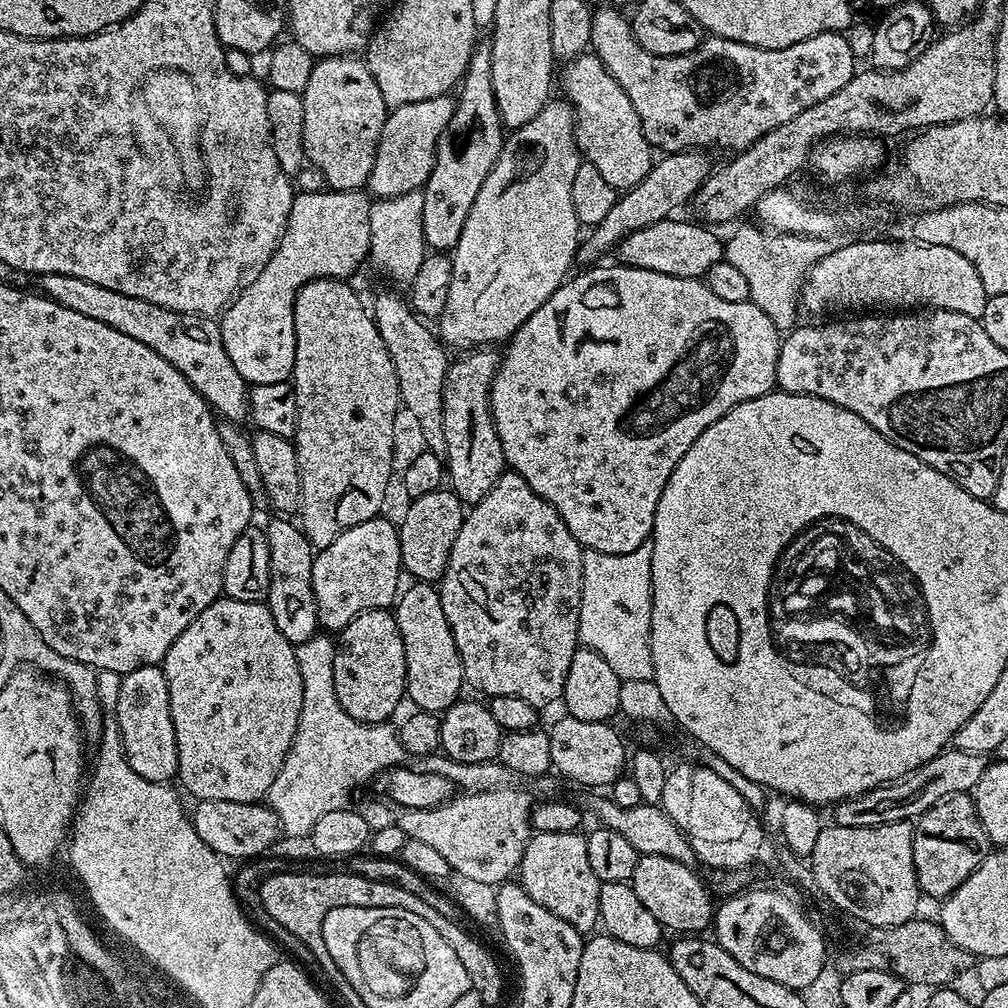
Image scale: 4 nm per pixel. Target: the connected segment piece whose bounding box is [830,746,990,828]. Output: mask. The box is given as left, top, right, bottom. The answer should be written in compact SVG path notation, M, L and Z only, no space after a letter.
M949 746L938 753L930 762L908 772L902 778L880 784L877 788L866 790L857 796L838 800L831 805L830 818L832 824L861 828L862 826L882 826L890 822L915 821L930 806L934 806L942 798L959 792L971 793L978 786L978 778L982 778L982 770L990 763L989 757L974 752L963 752L955 746Z

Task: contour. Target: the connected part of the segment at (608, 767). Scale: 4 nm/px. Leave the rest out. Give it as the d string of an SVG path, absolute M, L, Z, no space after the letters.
M567 714L561 715L561 720L556 720L552 728L547 729L550 738L550 758L552 759L552 768L555 769L561 777L565 776L568 780L573 780L576 784L581 784L584 788L604 788L611 786L616 779L625 775L626 765L630 760L629 749L624 749L624 740L611 727L608 722L582 722L582 718L574 718Z

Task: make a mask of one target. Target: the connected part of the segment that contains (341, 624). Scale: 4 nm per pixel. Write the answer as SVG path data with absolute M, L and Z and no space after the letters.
M384 519L367 520L350 526L350 530L338 534L338 538L330 542L330 546L321 548L315 553L312 562L312 585L321 629L338 634L347 624L354 622L354 618L358 618L360 612L369 612L375 608L391 609L395 605L402 588L402 583L400 584L400 572L402 573L400 533L393 521L391 524L390 521Z

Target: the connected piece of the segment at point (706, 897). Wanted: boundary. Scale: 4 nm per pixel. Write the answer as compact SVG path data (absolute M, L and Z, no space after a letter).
M641 855L638 866L634 866L634 874L630 881L634 894L642 901L642 906L658 918L661 929L668 928L672 934L700 934L703 928L713 923L714 900L708 893L706 885L700 881L695 867L678 862L665 856Z

